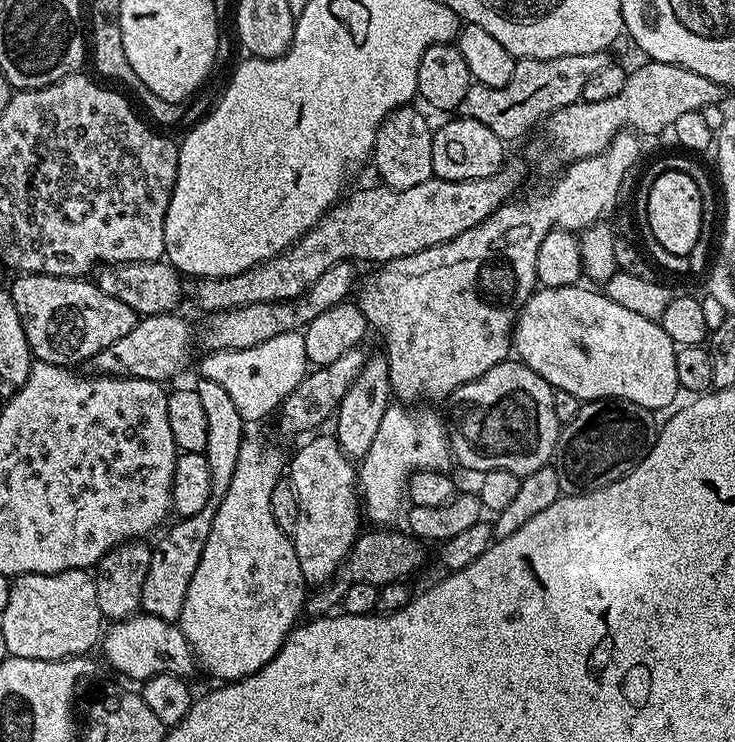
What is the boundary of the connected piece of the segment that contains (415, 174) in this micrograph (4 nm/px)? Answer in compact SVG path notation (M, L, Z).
M401 106L393 110L380 123L376 135L376 144L372 147L371 163L376 163L376 172L380 175L379 183L385 188L394 190L410 190L410 186L418 186L418 182L433 179L432 174L432 133L433 125L428 125L428 120L416 109L416 106Z

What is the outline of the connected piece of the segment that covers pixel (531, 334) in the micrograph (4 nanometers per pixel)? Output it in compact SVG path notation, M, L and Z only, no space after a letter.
M585 286L561 288L537 287L532 297L520 308L512 329L512 348L521 364L530 366L552 389L561 388L574 394L582 402L590 400L629 400L643 408L661 410L667 404L675 405L676 392L681 391L674 358L678 345L662 330L659 322L642 318L610 302L603 291Z

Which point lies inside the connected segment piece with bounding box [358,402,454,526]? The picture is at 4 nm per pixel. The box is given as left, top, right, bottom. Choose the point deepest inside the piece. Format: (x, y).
(407, 441)

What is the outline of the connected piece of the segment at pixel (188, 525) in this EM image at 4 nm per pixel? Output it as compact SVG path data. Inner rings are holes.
M200 378L194 387L198 399L202 402L202 410L206 414L206 466L210 466L210 498L198 514L177 519L176 525L161 538L152 548L150 570L146 574L146 582L142 582L141 609L147 615L157 616L163 620L179 621L182 602L186 602L186 589L190 587L190 578L194 578L194 570L198 570L198 558L202 558L202 546L206 538L210 538L210 526L214 524L214 514L226 494L226 486L230 486L230 478L234 474L234 466L238 460L238 450L246 435L246 422L234 402L226 395L226 389L218 386L218 382Z

